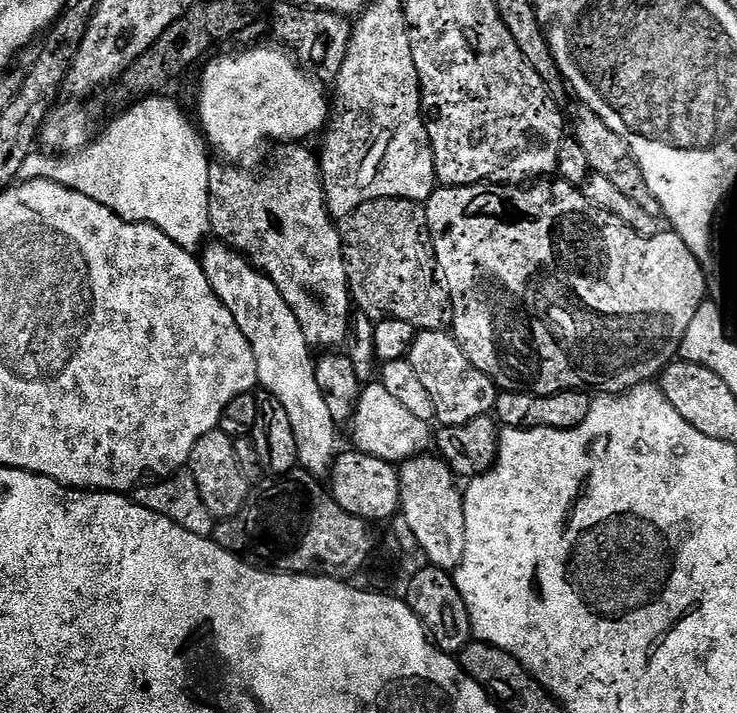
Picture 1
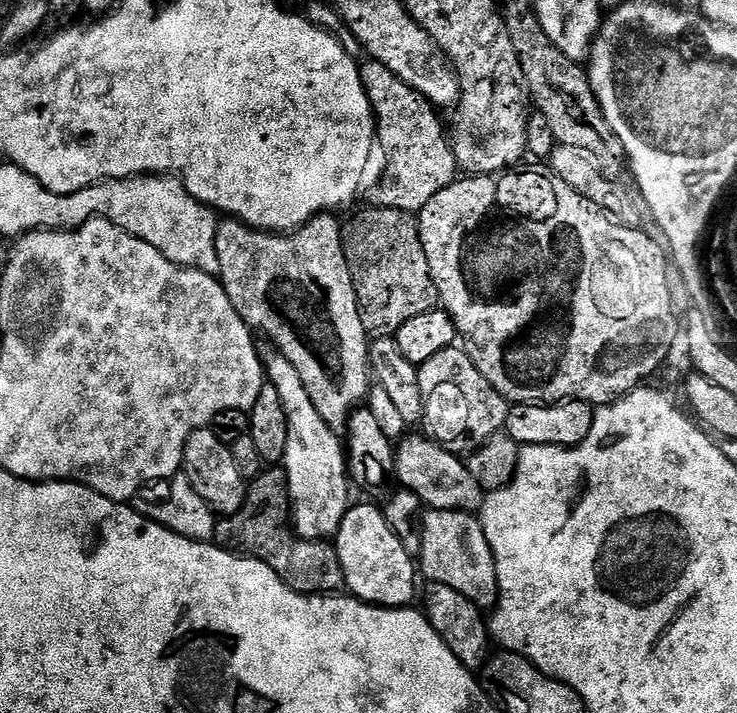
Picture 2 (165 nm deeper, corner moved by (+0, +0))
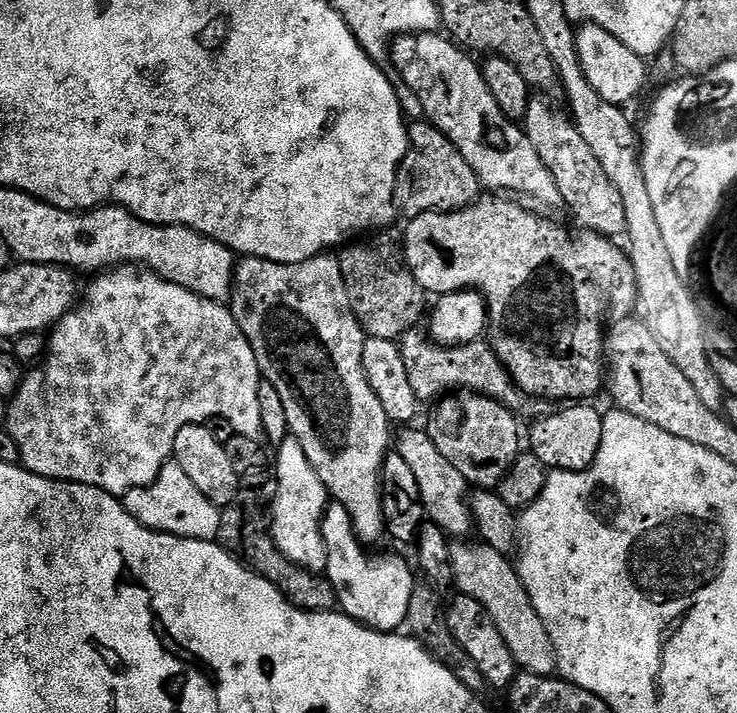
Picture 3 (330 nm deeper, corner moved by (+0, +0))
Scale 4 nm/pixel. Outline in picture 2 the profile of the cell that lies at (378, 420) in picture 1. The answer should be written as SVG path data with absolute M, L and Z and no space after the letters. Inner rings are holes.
M410 436L401 439L396 448L395 479L401 480L407 491L418 494L421 505L429 509L479 513L485 504L486 493L478 478L470 474L467 463L457 453L446 451L431 438Z

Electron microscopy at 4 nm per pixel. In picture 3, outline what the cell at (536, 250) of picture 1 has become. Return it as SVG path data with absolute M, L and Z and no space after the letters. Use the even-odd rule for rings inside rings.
M484 194L479 197L477 203L460 208L457 212L427 212L421 216L411 217L407 221L408 229L402 235L404 250L404 263L414 278L428 294L443 294L445 292L481 292L484 300L488 303L490 313L490 332L496 335L494 347L496 356L508 369L510 378L520 388L521 392L529 398L537 396L540 400L564 400L560 402L588 402L600 392L600 387L606 384L606 325L604 326L604 315L609 312L614 318L631 317L638 308L640 298L640 286L636 277L636 270L632 265L631 255L619 248L619 243L613 242L609 237L600 236L597 232L589 230L581 231L581 236L572 237L560 224L547 220L539 211L527 212L523 203L509 198L504 194Z

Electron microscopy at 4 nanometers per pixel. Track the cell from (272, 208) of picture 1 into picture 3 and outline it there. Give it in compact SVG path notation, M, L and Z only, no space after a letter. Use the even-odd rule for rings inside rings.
M325 254L297 264L279 264L253 256L243 257L236 265L230 307L232 317L254 350L261 377L282 397L291 439L297 440L306 458L310 458L329 497L348 511L356 537L365 545L385 539L382 466L390 451L390 421L362 366L366 335L351 309L339 259Z

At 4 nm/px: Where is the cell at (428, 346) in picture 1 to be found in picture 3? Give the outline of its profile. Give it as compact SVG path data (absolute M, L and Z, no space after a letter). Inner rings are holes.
M459 391L441 399L435 405L436 413L432 416L432 428L430 435L434 446L442 450L442 454L453 464L458 474L466 478L469 485L476 490L496 490L506 478L506 474L514 466L514 462L522 451L522 432L520 436L520 424L517 413L512 412L505 404L499 404L491 400L489 396L480 396L476 392Z

